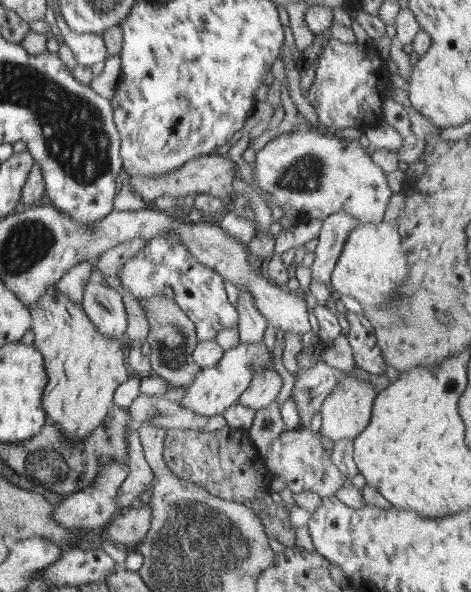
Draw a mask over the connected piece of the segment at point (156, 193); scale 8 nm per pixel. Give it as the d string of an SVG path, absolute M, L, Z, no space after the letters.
M214 152L211 155L198 156L187 161L182 167L166 173L166 175L158 177L134 175L130 180L133 191L150 202L158 199L160 196L178 198L188 195L196 196L202 193L229 202L234 195L232 186L234 166L235 163L228 157L217 155Z

